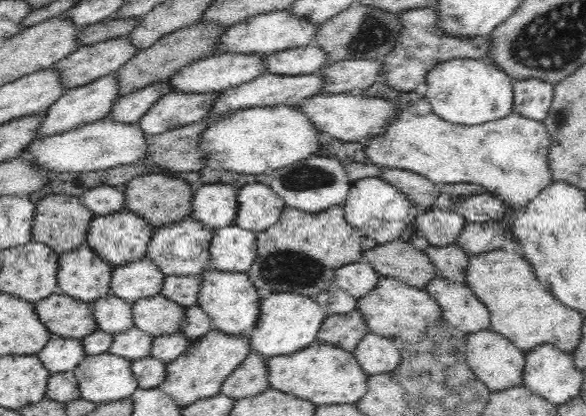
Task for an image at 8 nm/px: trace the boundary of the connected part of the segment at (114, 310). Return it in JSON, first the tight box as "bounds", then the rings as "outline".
{"bounds":[88,295,135,334],"outline":[[[108,295],[88,304],[97,326],[107,334],[122,333],[135,325],[132,305],[119,297]]]}

